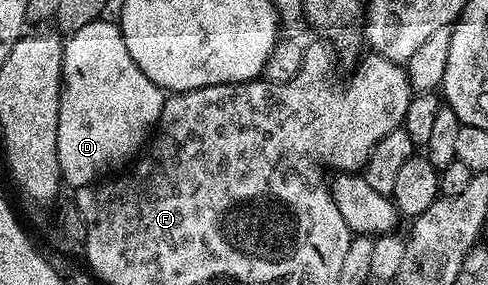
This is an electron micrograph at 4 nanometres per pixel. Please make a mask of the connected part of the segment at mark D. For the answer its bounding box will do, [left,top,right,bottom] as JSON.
[56,20,164,188]

